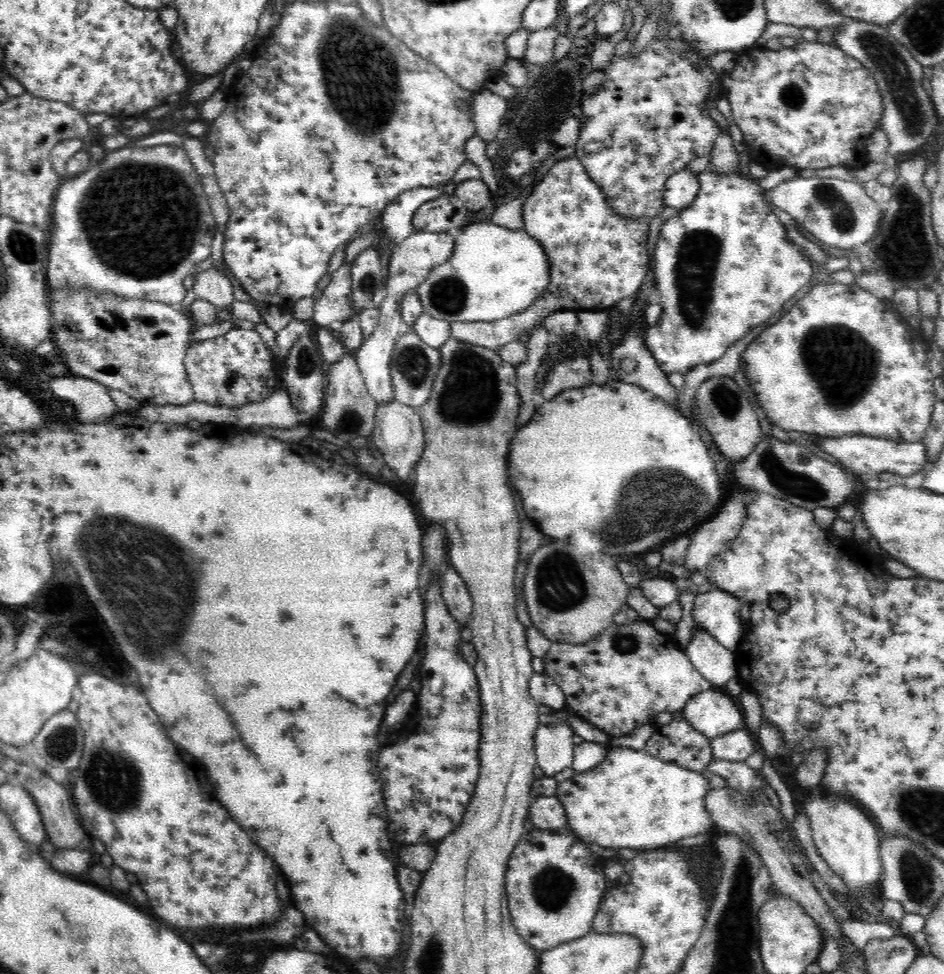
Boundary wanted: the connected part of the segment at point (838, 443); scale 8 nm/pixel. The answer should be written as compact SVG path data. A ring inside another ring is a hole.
M842 436L842 438L818 438L820 448L830 454L836 464L852 468L856 474L882 474L894 472L900 477L916 474L927 466L927 454L923 441L894 442L881 438L866 438L866 436Z

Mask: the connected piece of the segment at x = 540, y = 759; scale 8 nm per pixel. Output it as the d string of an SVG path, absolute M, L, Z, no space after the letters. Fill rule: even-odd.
M570 724L558 726L537 726L534 734L536 764L546 776L554 777L558 772L571 768L574 758L574 731Z

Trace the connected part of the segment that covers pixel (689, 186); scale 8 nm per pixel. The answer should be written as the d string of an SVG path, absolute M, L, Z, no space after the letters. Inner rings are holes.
M682 169L670 176L664 187L664 206L669 212L677 212L689 207L700 190L698 174L690 169Z

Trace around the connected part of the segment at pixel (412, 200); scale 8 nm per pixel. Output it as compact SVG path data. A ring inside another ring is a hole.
M416 187L406 190L402 194L398 195L382 212L381 219L379 220L379 229L386 232L386 236L392 242L402 242L405 238L408 238L415 232L413 225L413 217L418 208L422 204L426 204L429 200L434 200L440 195L444 194L441 187Z

